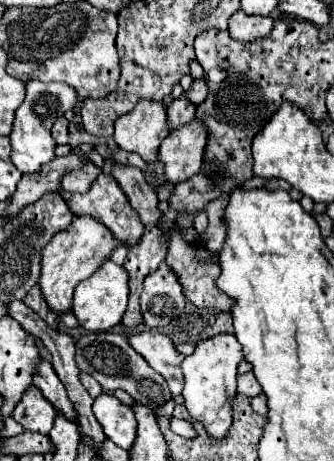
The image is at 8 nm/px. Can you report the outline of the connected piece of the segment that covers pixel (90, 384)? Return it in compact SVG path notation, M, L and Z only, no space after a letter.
M79 373L79 379L81 379L81 383L83 383L83 387L87 389L87 393L95 399L95 397L99 397L101 393L103 393L103 389L101 389L101 385L93 379L93 377L89 377L87 373Z

